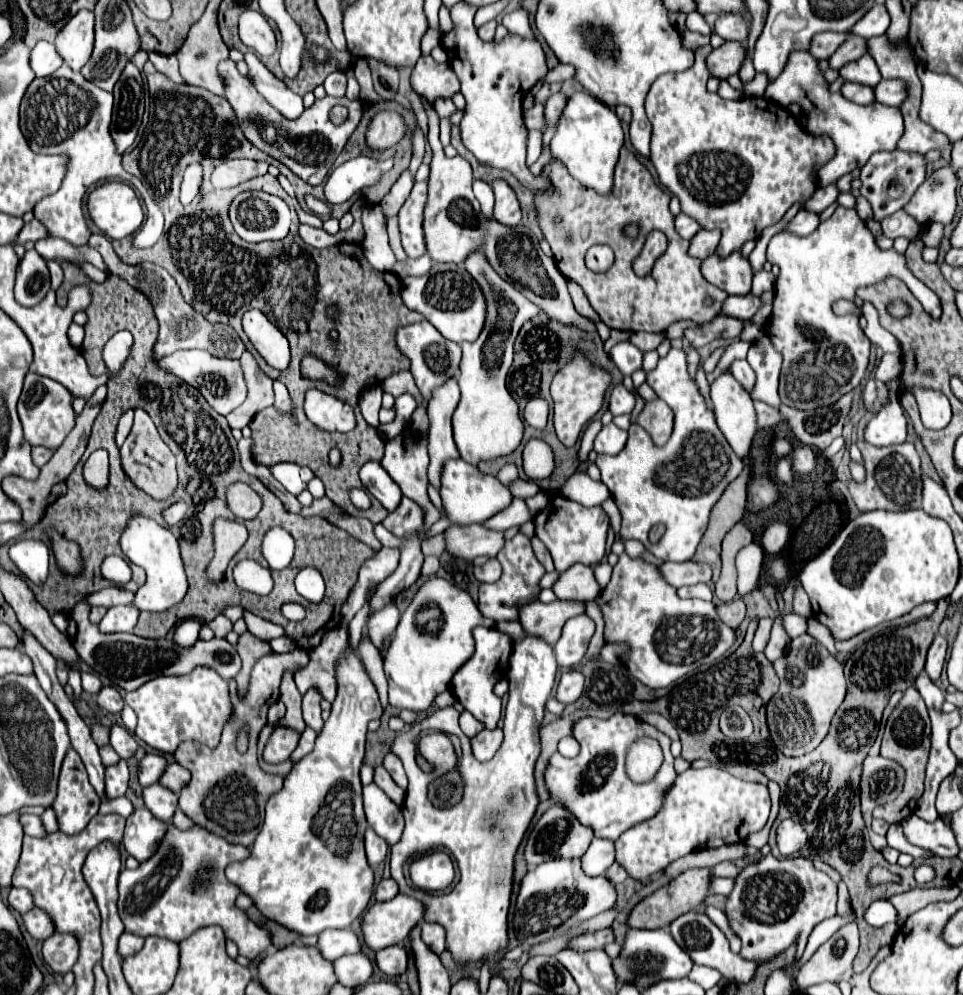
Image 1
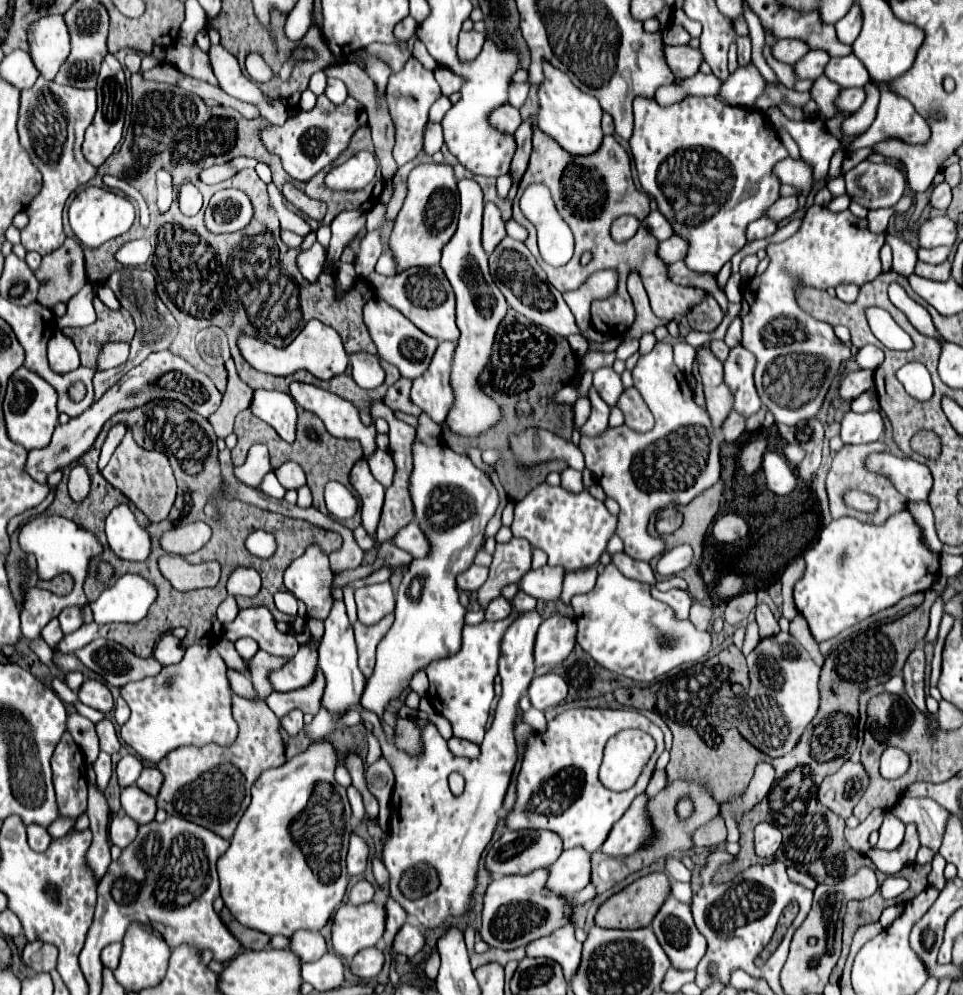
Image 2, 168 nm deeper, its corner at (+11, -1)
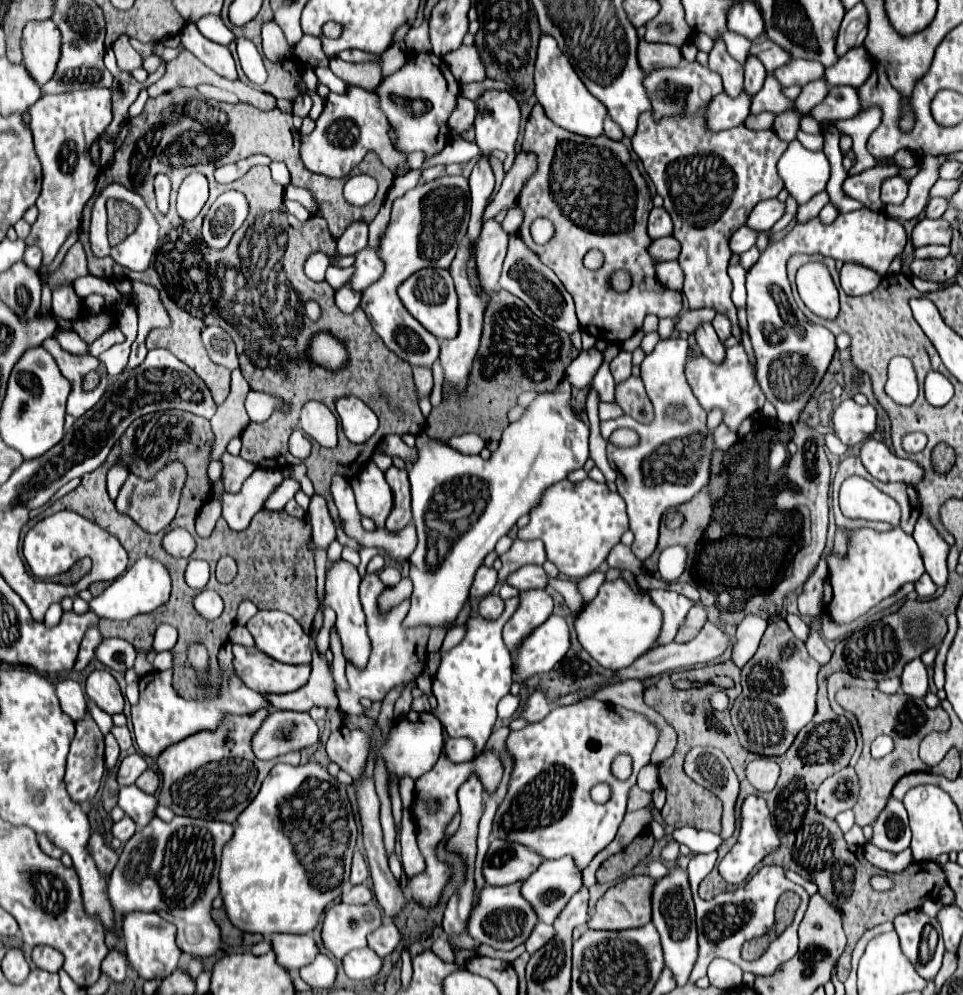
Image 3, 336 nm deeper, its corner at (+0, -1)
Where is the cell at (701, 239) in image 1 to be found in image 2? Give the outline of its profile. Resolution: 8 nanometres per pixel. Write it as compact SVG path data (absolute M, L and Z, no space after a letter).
M673 235L671 239L659 243L659 257L665 263L683 261L683 255L687 255L687 241L679 239L679 235Z

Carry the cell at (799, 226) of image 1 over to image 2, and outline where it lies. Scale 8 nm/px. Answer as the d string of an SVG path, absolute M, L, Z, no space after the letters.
M757 219L753 221L749 227L747 227L747 239L753 241L753 239L765 239L765 237L771 237L775 231L779 229L779 223L775 219Z

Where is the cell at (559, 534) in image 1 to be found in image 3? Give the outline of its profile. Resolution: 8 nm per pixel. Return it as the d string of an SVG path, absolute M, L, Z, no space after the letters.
M586 477L580 483L564 479L562 483L548 487L542 495L542 503L532 509L530 523L524 529L518 529L518 539L540 539L546 547L548 561L552 561L562 575L582 579L606 561L610 549L620 541L624 531L628 531L624 499L618 493L612 493L606 483L596 483Z

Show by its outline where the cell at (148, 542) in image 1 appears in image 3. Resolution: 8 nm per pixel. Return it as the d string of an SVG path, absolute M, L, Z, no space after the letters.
M144 557L144 559L138 559L122 577L114 579L114 583L110 583L102 595L88 601L88 605L98 617L108 617L118 621L130 619L138 613L150 613L160 605L164 605L170 597L170 587L172 587L172 581L170 581L168 569L160 561Z

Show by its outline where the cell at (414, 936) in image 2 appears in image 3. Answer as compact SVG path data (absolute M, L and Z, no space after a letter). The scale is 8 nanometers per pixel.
M384 923L378 927L378 931L368 935L368 947L376 951L380 957L390 955L402 941L404 941L404 935L394 923Z

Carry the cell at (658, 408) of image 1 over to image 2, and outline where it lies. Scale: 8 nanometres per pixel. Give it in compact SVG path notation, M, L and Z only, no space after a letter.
M635 387L623 391L617 407L625 415L625 425L631 427L633 431L641 431L641 433L651 431L651 427L655 425L651 409L647 407L647 403L643 401L643 397L639 395L639 391Z

